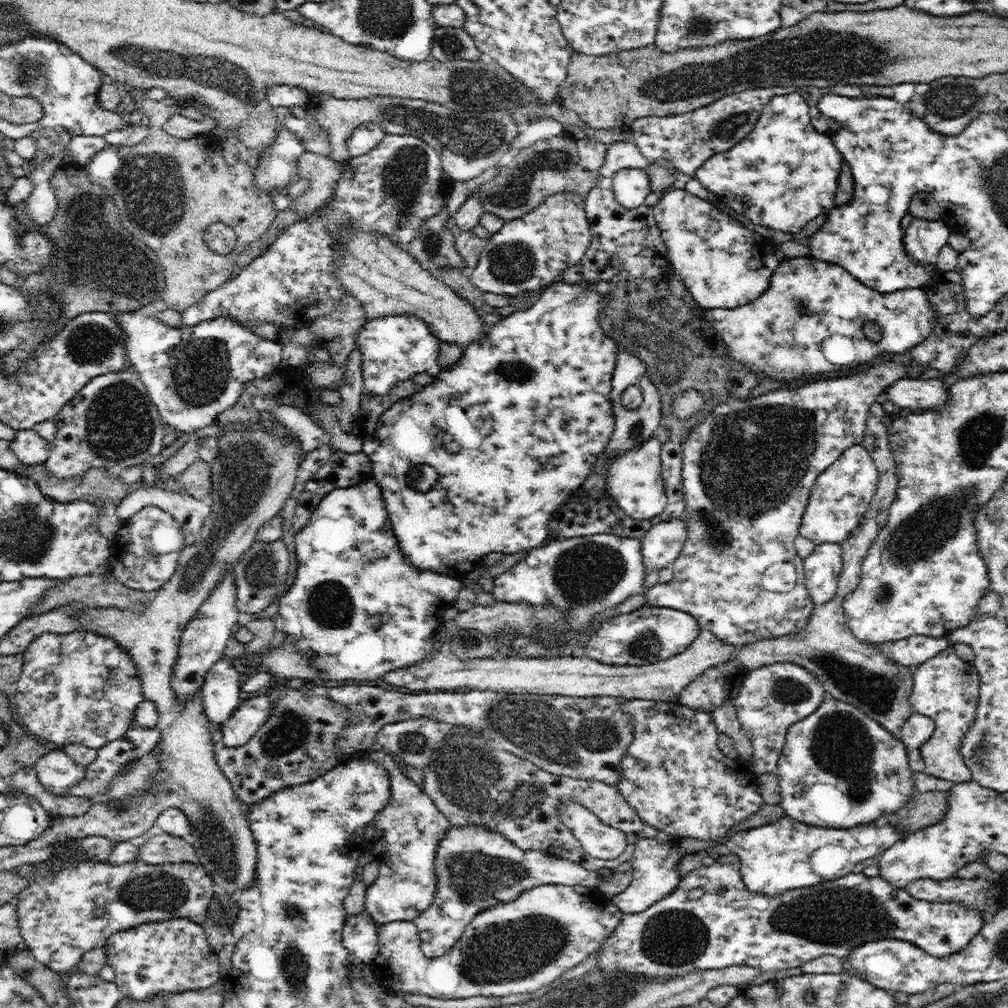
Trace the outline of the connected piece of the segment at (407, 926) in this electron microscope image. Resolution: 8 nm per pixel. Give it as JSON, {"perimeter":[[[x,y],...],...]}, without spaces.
{"perimeter":[[[544,884],[526,890],[514,900],[495,902],[492,908],[478,912],[474,920],[468,923],[460,940],[440,958],[424,956],[419,930],[413,921],[377,925],[378,956],[372,960],[370,968],[376,984],[389,990],[389,994],[395,994],[398,990],[410,994],[427,994],[434,998],[532,994],[558,980],[566,970],[574,968],[590,954],[596,953],[623,916],[613,899],[603,894],[597,886],[580,888],[579,885]]]}

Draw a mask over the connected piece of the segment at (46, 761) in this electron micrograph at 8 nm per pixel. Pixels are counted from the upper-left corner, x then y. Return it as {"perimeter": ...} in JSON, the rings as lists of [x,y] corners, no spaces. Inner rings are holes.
{"perimeter":[[[62,747],[46,752],[33,768],[44,789],[60,796],[68,795],[86,772],[86,768],[76,764]]]}

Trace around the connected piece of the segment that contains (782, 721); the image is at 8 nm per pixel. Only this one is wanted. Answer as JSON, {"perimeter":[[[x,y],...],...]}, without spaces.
{"perimeter":[[[791,662],[774,663],[749,671],[733,700],[744,734],[750,739],[753,755],[748,759],[754,774],[776,772],[788,728],[804,720],[827,697],[823,685],[811,672]]]}

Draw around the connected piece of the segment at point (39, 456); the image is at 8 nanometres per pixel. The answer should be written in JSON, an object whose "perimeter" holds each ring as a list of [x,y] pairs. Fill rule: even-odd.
{"perimeter":[[[33,428],[17,430],[11,440],[11,449],[20,462],[32,466],[32,464],[44,464],[51,452],[51,443],[42,438]]]}

